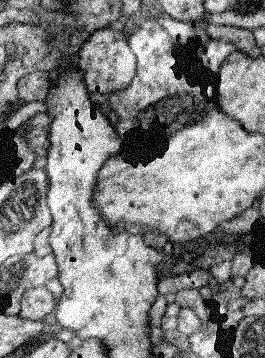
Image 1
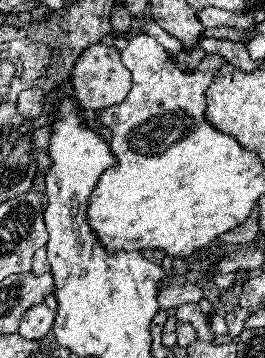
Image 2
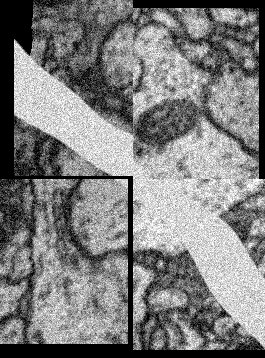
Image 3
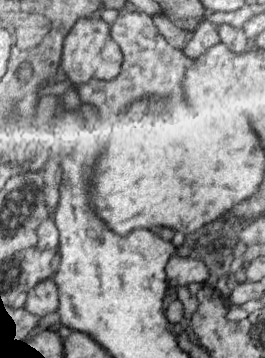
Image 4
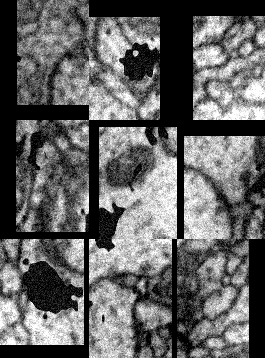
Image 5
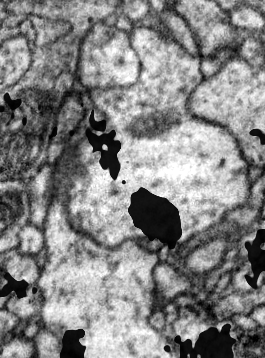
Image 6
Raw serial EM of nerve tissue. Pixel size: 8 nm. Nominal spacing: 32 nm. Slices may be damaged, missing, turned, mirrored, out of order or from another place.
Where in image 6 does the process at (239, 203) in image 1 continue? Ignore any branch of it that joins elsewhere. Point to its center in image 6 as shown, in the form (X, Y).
(152, 171)

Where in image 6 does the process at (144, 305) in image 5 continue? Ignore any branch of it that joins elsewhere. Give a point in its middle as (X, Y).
(171, 282)

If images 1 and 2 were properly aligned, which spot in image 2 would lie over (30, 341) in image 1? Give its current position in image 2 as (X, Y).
(31, 357)

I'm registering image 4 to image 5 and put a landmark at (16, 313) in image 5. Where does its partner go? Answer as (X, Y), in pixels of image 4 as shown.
(49, 271)

